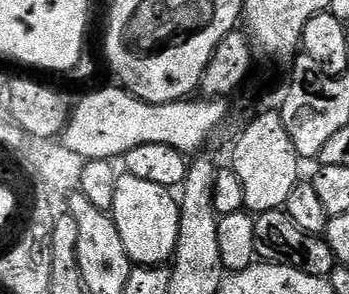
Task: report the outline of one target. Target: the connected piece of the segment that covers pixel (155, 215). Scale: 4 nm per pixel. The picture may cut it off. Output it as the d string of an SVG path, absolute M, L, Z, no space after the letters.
M118 174L111 214L119 229L119 237L123 237L123 249L127 249L127 257L132 263L160 267L172 260L179 241L181 208L178 196L170 188L143 181L139 177Z

